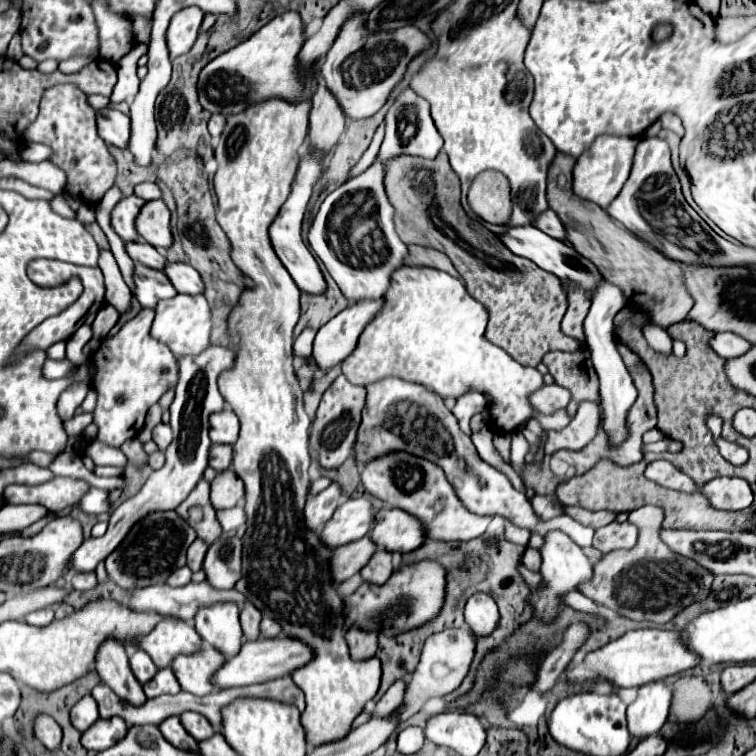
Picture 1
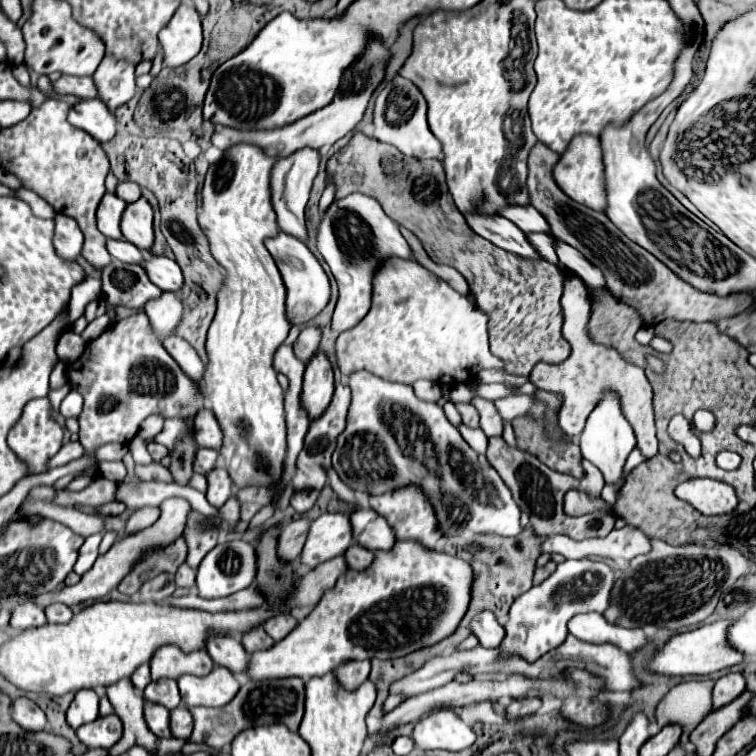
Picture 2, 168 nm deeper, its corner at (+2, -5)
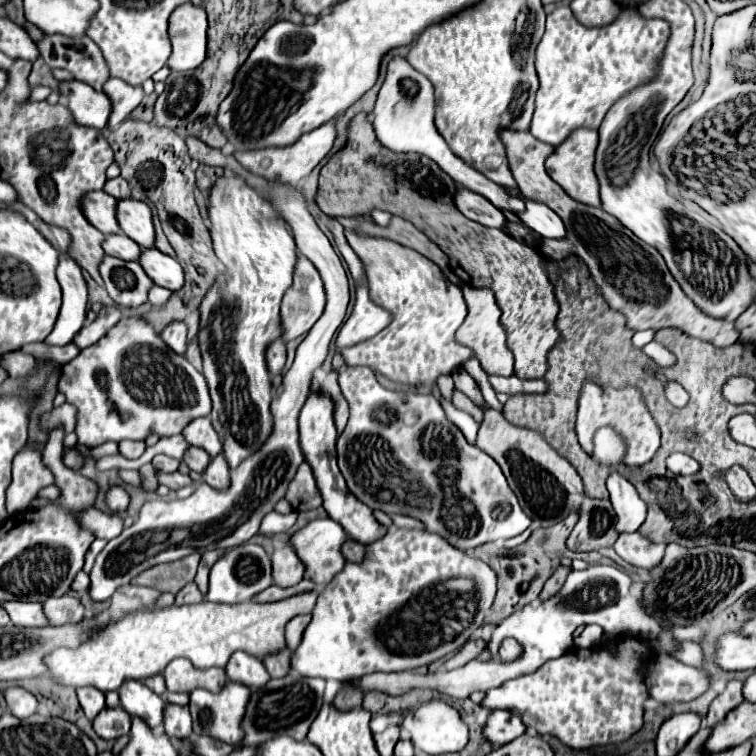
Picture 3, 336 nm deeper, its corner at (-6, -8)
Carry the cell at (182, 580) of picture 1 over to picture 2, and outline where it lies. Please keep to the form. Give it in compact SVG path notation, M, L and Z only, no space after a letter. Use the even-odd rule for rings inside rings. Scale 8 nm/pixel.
M161 573L153 581L147 581L141 587L143 599L145 601L155 601L155 603L161 603L167 597L171 597L173 591L175 591L175 575L171 575L171 573Z

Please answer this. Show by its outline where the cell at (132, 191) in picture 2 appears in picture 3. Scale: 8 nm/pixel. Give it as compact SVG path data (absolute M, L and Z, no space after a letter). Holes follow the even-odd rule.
M121 176L111 178L111 180L105 180L103 192L111 194L111 196L113 196L113 198L117 198L117 200L121 200L121 198L129 198L129 196L131 196L129 184L125 184L125 180L123 180Z

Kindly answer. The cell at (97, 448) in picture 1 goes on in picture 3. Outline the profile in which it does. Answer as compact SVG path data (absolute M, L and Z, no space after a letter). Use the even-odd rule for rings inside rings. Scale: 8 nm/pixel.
M113 486L109 492L107 492L107 506L113 510L113 512L119 512L119 510L125 510L129 504L129 496L123 488L119 486Z

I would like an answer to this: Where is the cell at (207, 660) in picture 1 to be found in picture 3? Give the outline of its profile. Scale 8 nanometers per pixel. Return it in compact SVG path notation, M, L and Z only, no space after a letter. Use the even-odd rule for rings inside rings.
M227 682L225 688L217 694L213 692L203 692L203 688L197 688L191 692L191 702L189 702L189 710L193 716L193 736L211 736L215 740L221 740L225 744L239 744L245 736L243 728L241 728L241 720L245 716L245 708L249 702L251 690L243 684L237 682Z

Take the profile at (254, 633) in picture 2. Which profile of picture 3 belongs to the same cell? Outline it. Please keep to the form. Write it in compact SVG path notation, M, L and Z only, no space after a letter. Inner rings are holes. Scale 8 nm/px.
M287 648L281 650L279 654L263 658L263 664L265 664L267 672L271 674L271 678L283 678L283 676L287 676L289 670L291 670L289 662L291 662L291 652Z

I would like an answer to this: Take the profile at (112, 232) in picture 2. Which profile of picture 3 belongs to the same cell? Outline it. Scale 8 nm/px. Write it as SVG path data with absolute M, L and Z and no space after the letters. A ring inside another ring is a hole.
M103 190L85 192L85 196L81 196L81 212L105 236L121 232L115 218L115 206L117 206L117 200L105 194Z

